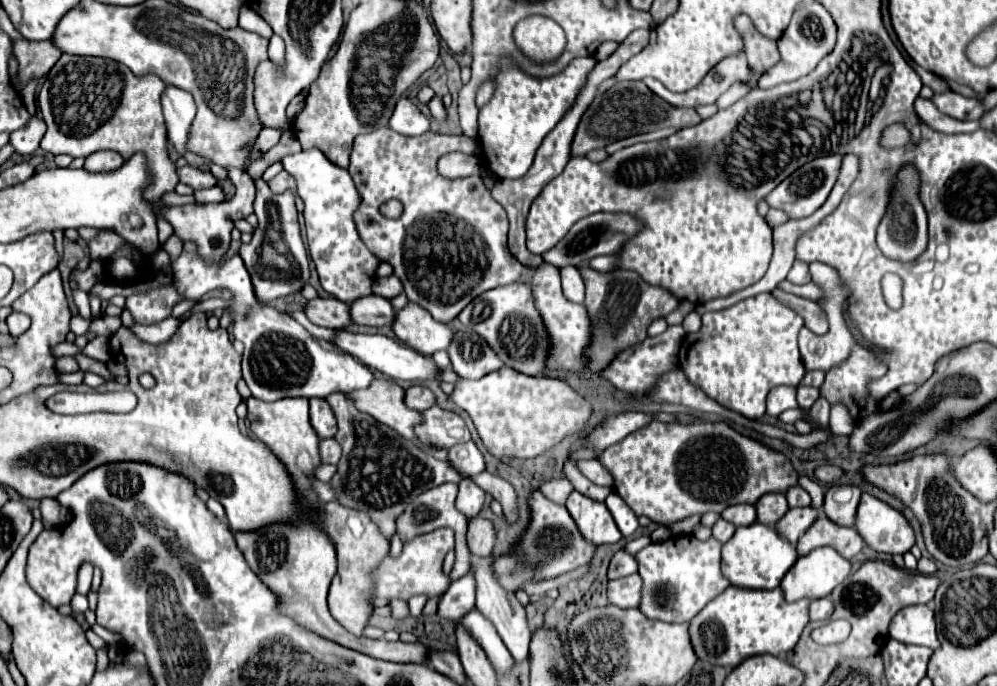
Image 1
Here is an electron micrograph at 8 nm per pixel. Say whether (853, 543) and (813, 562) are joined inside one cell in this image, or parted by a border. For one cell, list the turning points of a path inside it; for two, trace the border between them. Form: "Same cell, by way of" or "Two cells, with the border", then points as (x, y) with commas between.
Two cells, with the border (799, 556), (807, 555), (810, 551), (814, 551), (817, 548), (830, 546), (839, 551), (846, 559), (854, 561)

